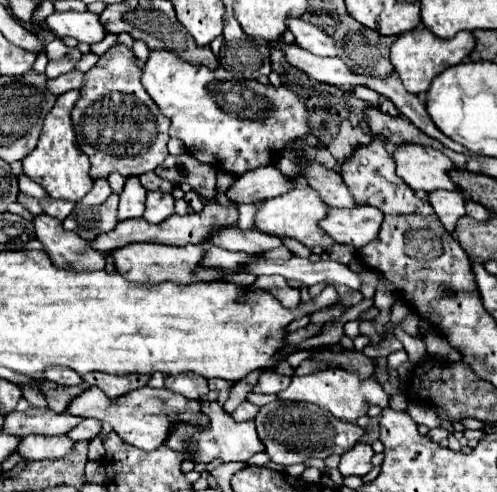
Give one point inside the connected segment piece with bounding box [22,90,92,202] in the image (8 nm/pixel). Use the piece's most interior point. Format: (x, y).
(57, 163)

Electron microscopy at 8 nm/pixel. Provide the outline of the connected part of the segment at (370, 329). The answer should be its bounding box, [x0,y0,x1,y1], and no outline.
[359,321,381,344]

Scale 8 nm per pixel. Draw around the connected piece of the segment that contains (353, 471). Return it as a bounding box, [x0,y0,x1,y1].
[338,442,372,476]

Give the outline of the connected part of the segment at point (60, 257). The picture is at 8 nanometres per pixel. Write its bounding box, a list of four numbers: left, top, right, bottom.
[34,214,106,272]

